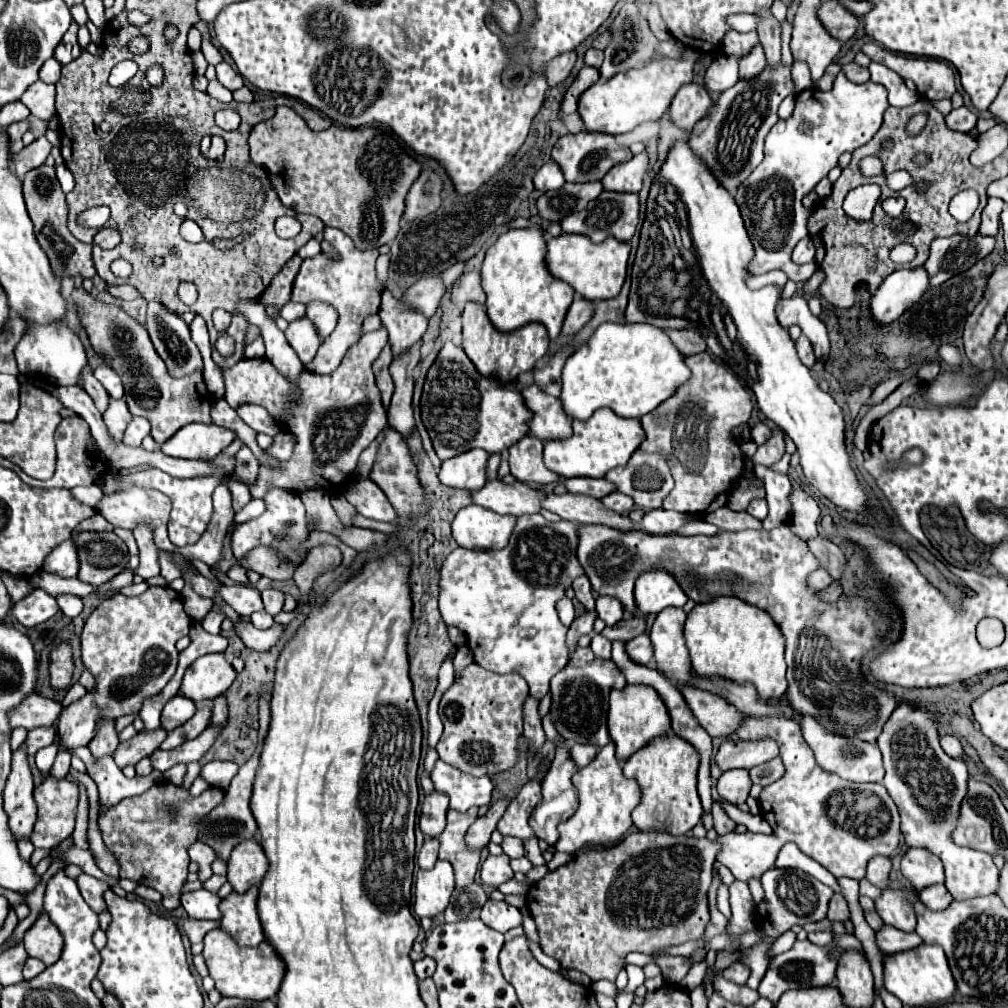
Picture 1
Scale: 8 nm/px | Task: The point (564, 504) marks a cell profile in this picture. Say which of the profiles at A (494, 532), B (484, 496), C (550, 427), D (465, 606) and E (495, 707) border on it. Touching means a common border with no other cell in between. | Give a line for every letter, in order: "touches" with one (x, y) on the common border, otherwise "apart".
A: apart
B: touches (540, 500)
C: apart
D: touches (570, 521)
E: apart

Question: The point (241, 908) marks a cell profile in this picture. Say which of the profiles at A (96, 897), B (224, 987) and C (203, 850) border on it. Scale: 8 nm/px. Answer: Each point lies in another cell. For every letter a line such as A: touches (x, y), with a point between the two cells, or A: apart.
A: apart
B: touches (239, 943)
C: apart

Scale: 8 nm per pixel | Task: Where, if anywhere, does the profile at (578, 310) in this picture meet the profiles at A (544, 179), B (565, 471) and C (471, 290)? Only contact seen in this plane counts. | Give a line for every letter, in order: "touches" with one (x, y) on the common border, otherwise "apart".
A: apart
B: apart
C: apart

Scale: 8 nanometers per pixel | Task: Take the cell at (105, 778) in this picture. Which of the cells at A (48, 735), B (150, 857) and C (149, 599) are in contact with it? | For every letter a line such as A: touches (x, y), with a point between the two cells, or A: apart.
A: apart
B: touches (132, 796)
C: touches (78, 746)

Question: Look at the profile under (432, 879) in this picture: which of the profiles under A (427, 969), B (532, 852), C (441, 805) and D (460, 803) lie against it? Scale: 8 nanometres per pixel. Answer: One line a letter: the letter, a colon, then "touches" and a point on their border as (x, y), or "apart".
A: apart
B: apart
C: apart
D: apart

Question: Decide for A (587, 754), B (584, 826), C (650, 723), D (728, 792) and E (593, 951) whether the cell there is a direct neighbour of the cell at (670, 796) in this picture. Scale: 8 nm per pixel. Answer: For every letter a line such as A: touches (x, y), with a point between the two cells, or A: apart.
A: apart
B: touches (639, 790)
C: touches (645, 745)
D: apart
E: touches (658, 829)

